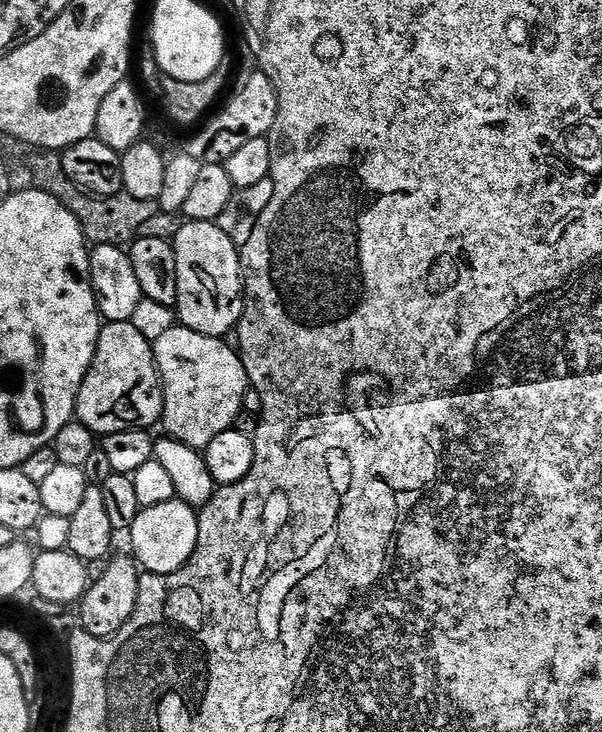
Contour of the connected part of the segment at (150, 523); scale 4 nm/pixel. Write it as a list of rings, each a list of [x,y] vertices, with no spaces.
[[[182,499],[161,502],[158,506],[141,508],[130,522],[132,528],[131,555],[145,573],[154,576],[169,576],[188,564],[188,559],[196,555],[198,530],[202,523],[197,509]]]

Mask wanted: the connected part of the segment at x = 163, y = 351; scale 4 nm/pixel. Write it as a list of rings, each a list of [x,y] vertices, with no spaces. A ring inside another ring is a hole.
[[[183,326],[168,328],[160,337],[155,337],[154,351],[156,354],[156,366],[160,370],[160,379],[164,385],[164,414],[162,428],[167,435],[174,440],[180,440],[186,446],[203,450],[218,438],[226,429],[237,423],[236,415],[244,404],[244,395],[250,392],[248,383],[248,368],[240,361],[241,353],[235,347],[224,344],[219,336],[207,336],[198,334],[194,330]]]

